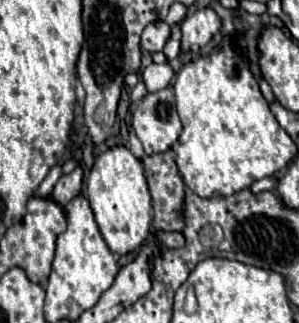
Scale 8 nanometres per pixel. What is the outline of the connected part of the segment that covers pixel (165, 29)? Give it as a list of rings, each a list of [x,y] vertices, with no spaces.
[[[156,20],[156,22],[152,22],[144,28],[142,48],[148,50],[150,54],[152,52],[162,52],[168,38],[170,38],[170,26],[164,20]]]

